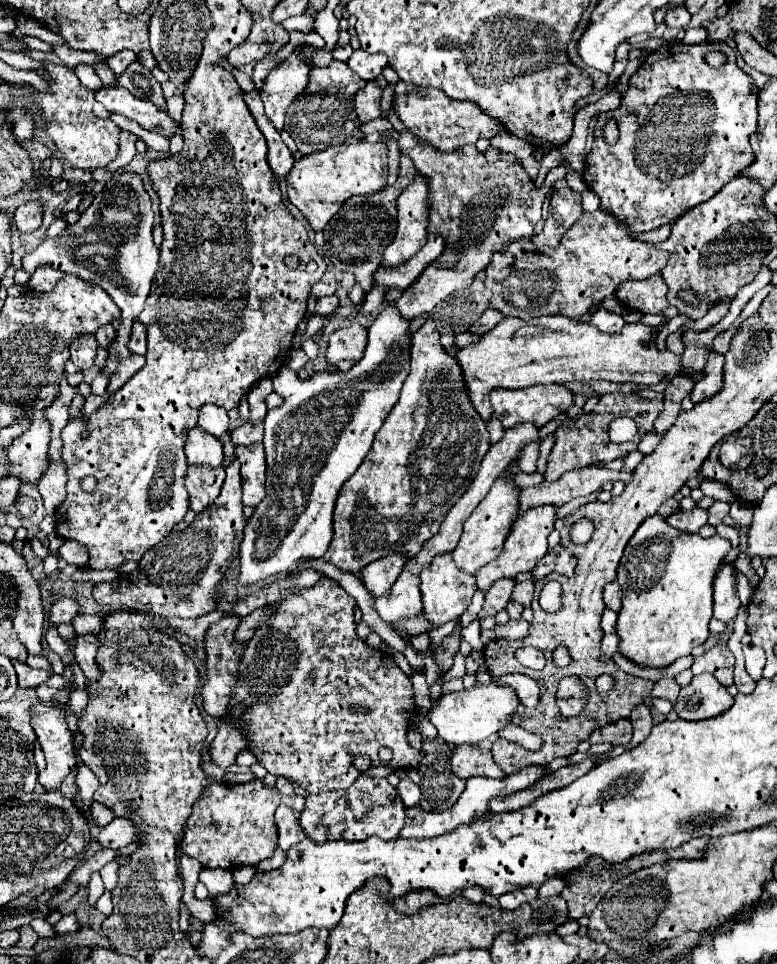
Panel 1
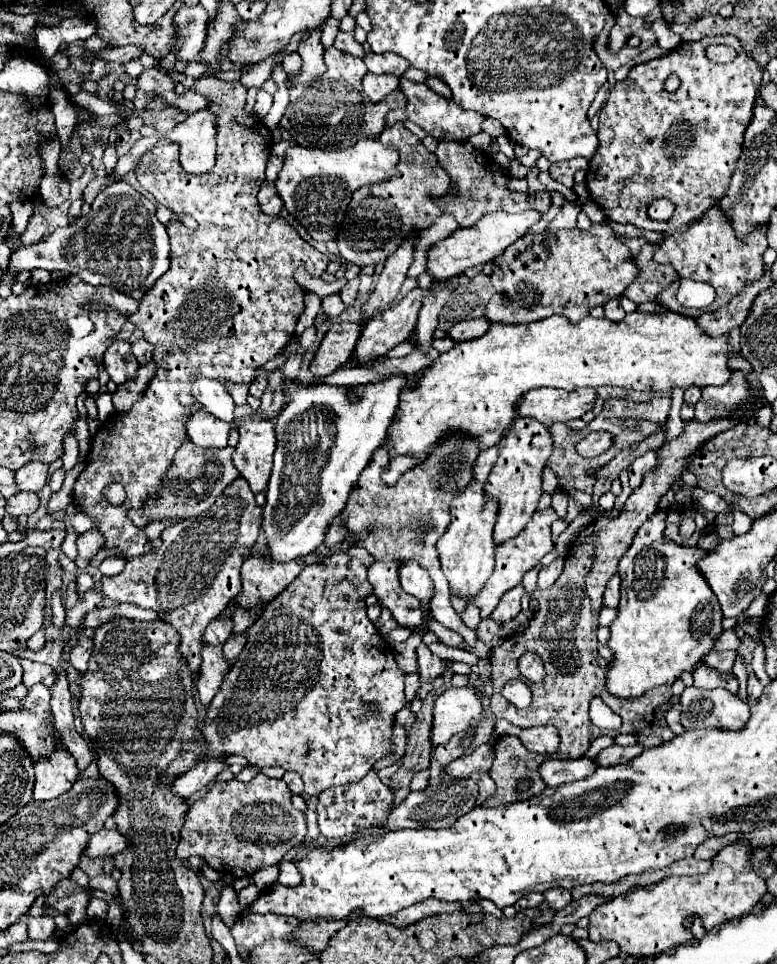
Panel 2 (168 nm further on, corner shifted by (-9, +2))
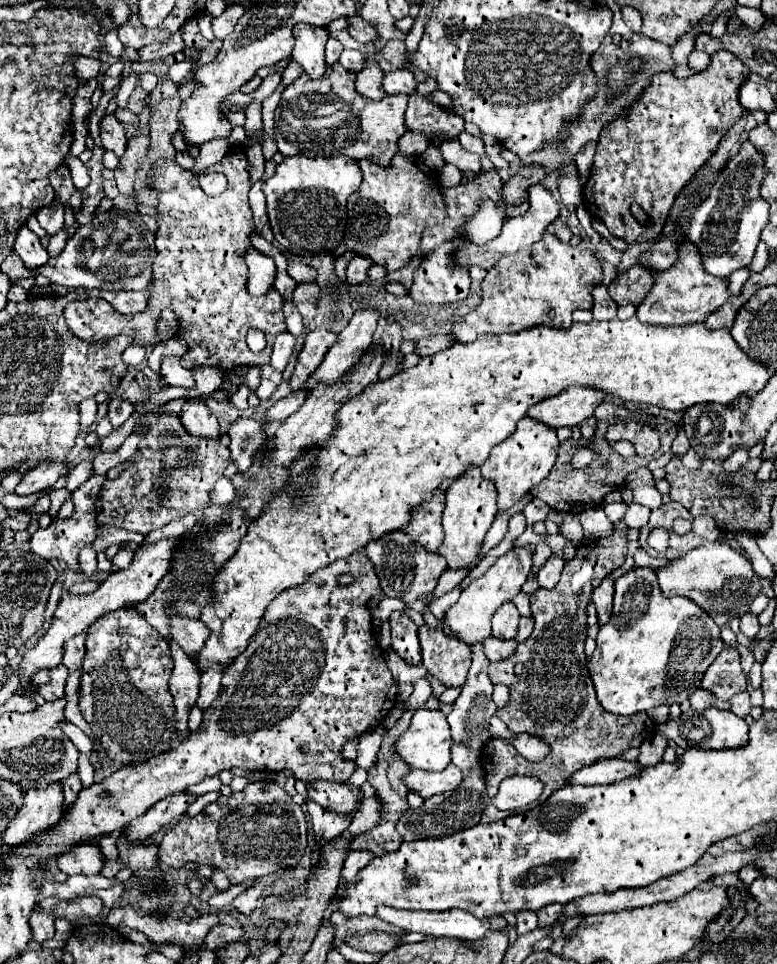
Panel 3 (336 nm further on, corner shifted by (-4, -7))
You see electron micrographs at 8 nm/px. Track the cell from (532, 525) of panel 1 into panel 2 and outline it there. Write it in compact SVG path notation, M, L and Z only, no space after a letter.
M546 508L542 512L536 512L532 516L532 520L528 522L528 526L524 528L522 534L518 534L516 538L510 538L508 542L496 546L496 564L494 564L494 572L488 578L488 582L482 586L482 590L472 598L472 602L480 608L480 616L488 618L492 614L492 610L498 606L500 598L504 596L504 592L508 592L510 588L522 584L524 574L536 566L544 554L548 554L550 550L554 550L554 542L552 542L552 534L550 534L550 526L556 520L556 512L552 508Z

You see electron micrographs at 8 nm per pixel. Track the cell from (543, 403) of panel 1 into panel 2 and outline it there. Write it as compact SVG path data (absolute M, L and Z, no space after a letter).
M536 388L518 404L518 416L530 416L552 426L554 422L568 422L592 410L596 400L594 388L578 388L572 392L558 388Z

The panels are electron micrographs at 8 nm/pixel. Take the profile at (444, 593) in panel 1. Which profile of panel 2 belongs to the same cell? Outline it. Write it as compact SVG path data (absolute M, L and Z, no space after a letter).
M472 480L464 492L460 492L450 500L452 522L444 532L444 536L440 538L440 542L436 544L436 548L452 592L474 596L476 590L480 590L480 586L484 586L484 582L490 578L494 566L492 530L496 524L496 512L498 502L488 500L484 496L484 484L476 480Z

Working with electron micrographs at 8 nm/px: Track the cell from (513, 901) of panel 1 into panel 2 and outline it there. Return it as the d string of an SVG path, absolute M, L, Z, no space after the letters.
M528 894L524 898L520 898L520 902L514 904L514 908L536 908L544 902L544 896L542 894Z

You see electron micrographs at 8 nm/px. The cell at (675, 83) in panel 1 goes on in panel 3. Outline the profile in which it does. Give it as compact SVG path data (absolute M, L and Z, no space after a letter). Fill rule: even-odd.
M715 51L705 71L699 71L685 79L675 79L673 73L655 73L639 99L633 101L623 115L603 127L591 175L583 187L585 209L597 219L601 219L615 237L625 239L627 243L657 239L665 227L665 221L679 191L713 157L723 135L733 127L733 123L743 117L745 109L739 103L739 87L747 79L747 67L743 67L743 63L735 59L735 55L731 55L729 51ZM633 203L639 203L643 211L653 219L653 229L645 229L637 223L631 213Z

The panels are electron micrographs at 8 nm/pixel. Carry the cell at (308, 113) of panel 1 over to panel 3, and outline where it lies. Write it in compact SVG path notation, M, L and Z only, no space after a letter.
M329 65L325 75L319 79L309 79L301 75L289 87L285 87L281 101L275 109L275 141L277 149L287 155L307 155L307 157L335 157L347 155L357 161L371 159L381 167L389 167L391 159L397 155L397 139L405 133L405 109L407 95L387 95L381 101L371 101L355 91L355 71L347 71L343 65Z

